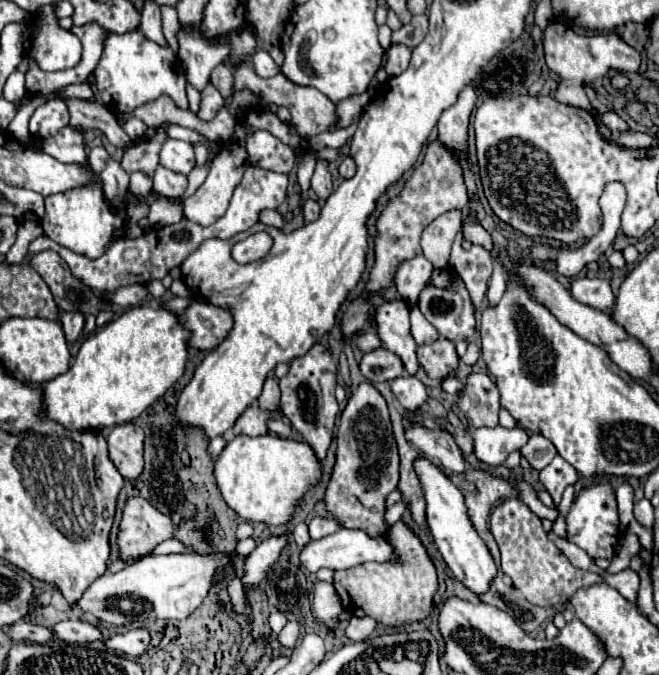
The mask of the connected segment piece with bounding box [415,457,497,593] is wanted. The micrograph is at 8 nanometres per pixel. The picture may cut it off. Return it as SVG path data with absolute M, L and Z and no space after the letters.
M425 457L419 459L419 463L415 463L415 471L419 471L419 479L425 489L427 523L429 523L431 535L435 537L435 545L439 553L443 555L449 571L473 593L485 593L489 589L491 579L497 573L497 567L493 563L493 557L487 551L487 545L473 529L473 523L467 515L467 507L465 507L461 491L451 483L451 479L441 469L437 469Z

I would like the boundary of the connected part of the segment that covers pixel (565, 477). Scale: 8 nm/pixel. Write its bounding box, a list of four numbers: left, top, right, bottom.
[539,455,579,503]

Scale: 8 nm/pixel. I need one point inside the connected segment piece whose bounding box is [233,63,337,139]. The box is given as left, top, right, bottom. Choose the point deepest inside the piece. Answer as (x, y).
(313, 113)

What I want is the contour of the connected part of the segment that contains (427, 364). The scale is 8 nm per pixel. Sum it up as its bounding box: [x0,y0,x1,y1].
[417,339,459,381]

